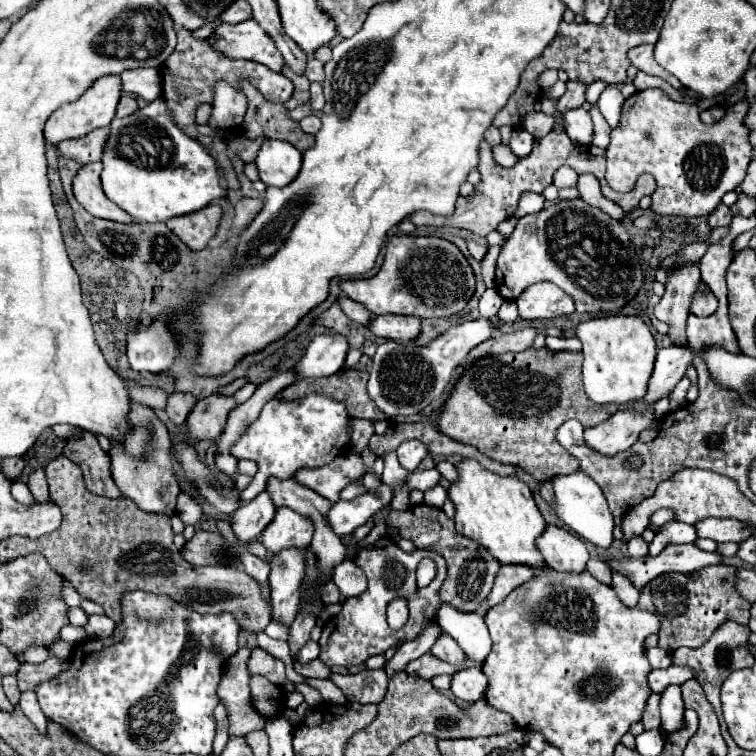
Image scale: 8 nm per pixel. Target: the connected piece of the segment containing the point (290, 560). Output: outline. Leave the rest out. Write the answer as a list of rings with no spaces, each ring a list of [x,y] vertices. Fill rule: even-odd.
[[[282,550],[270,560],[270,588],[272,588],[272,620],[290,626],[298,612],[300,582],[304,578],[306,550]]]

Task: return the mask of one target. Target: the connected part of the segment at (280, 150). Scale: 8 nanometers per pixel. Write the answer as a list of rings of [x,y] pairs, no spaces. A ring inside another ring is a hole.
[[[264,140],[254,160],[258,176],[266,186],[288,186],[302,164],[302,152],[282,140]]]

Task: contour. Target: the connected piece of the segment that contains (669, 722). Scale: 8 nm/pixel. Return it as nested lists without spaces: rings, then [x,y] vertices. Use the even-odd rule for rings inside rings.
[[[668,686],[664,690],[660,712],[662,712],[662,730],[666,734],[678,732],[684,726],[684,702],[678,686]]]

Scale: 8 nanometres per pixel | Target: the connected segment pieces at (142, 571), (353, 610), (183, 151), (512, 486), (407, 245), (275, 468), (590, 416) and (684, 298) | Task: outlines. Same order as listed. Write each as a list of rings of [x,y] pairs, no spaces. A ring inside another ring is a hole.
[[[60,456],[46,466],[46,478],[48,478],[52,502],[62,508],[62,516],[64,516],[62,526],[52,534],[46,534],[36,540],[28,540],[24,546],[2,546],[2,552],[8,560],[16,556],[26,556],[32,552],[44,554],[48,564],[60,576],[64,576],[64,580],[68,580],[82,598],[100,604],[106,610],[106,616],[112,618],[114,622],[122,618],[122,608],[120,608],[122,596],[132,590],[144,590],[152,594],[166,594],[178,604],[190,606],[200,614],[230,612],[236,616],[241,630],[248,630],[251,633],[258,634],[264,631],[270,623],[271,606],[260,596],[260,584],[238,566],[236,568],[234,566],[202,566],[202,568],[190,566],[174,546],[174,534],[172,534],[168,516],[146,514],[140,508],[136,508],[136,504],[128,498],[110,500],[110,498],[100,498],[90,494],[84,488],[84,478],[80,468],[76,468],[76,464],[70,462],[66,456]]]
[[[396,544],[366,546],[358,552],[356,564],[364,570],[364,574],[368,578],[368,590],[360,596],[348,598],[342,604],[340,614],[326,624],[332,628],[322,630],[318,644],[322,650],[320,660],[326,666],[344,666],[344,668],[358,666],[358,664],[366,662],[370,656],[384,654],[388,648],[416,638],[424,630],[424,626],[428,626],[436,618],[436,614],[442,606],[442,600],[438,598],[438,590],[446,576],[446,562],[440,554],[436,554],[432,550],[414,550],[408,554],[408,552],[402,552]],[[422,558],[432,558],[438,566],[436,578],[426,588],[418,588],[418,584],[416,584],[416,566]],[[396,598],[406,598],[408,610],[410,610],[408,622],[400,630],[392,630],[386,622],[386,606],[388,606],[388,602],[392,602]]]
[[[162,98],[140,108],[132,116],[112,120],[110,140],[106,142],[102,164],[102,186],[106,196],[122,210],[126,210],[132,218],[136,218],[136,222],[166,222],[168,218],[196,212],[214,200],[226,198],[226,186],[220,182],[216,160],[204,150],[198,140],[184,134],[172,122]]]
[[[464,460],[456,464],[456,468],[460,480],[448,490],[448,498],[456,506],[456,532],[476,540],[476,544],[484,546],[500,564],[546,568],[544,556],[536,546],[536,538],[542,536],[546,520],[536,508],[530,488],[516,476],[498,476],[484,470],[476,460]]]
[[[390,236],[388,252],[384,264],[374,278],[368,280],[346,280],[340,284],[342,292],[352,300],[364,304],[372,314],[402,314],[418,318],[448,318],[460,314],[468,300],[476,292],[476,276],[460,248],[444,238],[424,238],[424,236]]]
[[[308,394],[300,400],[270,400],[256,422],[230,448],[237,459],[254,460],[258,464],[256,476],[240,492],[241,500],[249,502],[260,490],[266,488],[270,478],[294,478],[294,472],[302,468],[320,468],[330,464],[336,456],[350,450],[350,414],[346,404],[324,394]]]
[[[548,348],[480,358],[468,366],[438,414],[440,432],[456,442],[476,446],[496,462],[520,466],[538,482],[552,474],[576,472],[578,460],[560,448],[556,428],[570,418],[590,428],[618,410],[616,404],[598,406],[588,400],[580,368],[582,352],[550,352]]]
[[[678,264],[672,268],[666,280],[666,292],[662,300],[654,306],[654,316],[670,324],[670,342],[686,344],[686,318],[692,302],[692,294],[700,282],[700,264]]]

